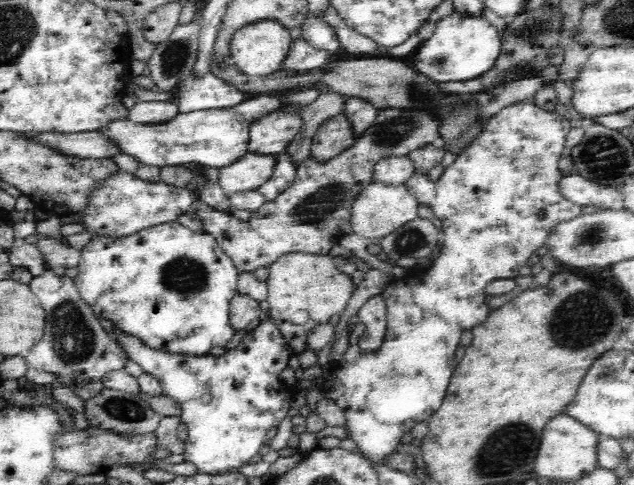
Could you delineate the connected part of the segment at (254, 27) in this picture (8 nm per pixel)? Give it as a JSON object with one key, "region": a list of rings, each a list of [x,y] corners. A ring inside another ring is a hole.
{"region":[[[277,18],[258,19],[234,29],[226,43],[228,57],[245,75],[267,75],[278,69],[292,43],[289,29]]]}

